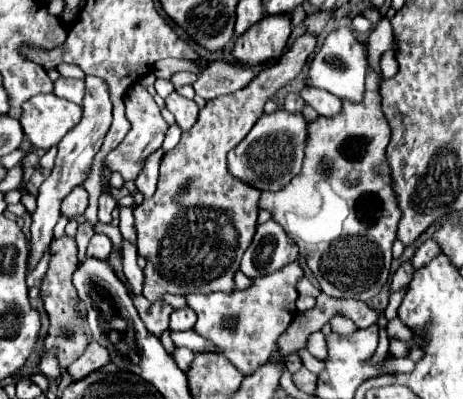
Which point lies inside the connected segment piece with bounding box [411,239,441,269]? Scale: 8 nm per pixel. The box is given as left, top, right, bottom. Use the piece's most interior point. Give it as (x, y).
(429, 249)

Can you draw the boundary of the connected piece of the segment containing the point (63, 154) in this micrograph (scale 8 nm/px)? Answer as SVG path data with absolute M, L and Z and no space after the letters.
M85 77L87 83L87 93L83 99L83 117L79 121L77 127L73 127L73 131L69 131L65 135L65 139L61 139L61 143L57 145L57 159L55 159L55 169L51 171L51 177L45 179L45 183L39 189L37 195L37 211L33 213L33 225L31 225L31 241L29 241L29 269L33 269L41 257L45 255L51 239L53 239L53 227L61 215L59 207L61 201L71 193L73 187L81 185L87 175L91 173L91 161L97 155L97 151L101 149L101 143L111 127L111 99L109 99L109 89L107 83L103 79L97 77Z

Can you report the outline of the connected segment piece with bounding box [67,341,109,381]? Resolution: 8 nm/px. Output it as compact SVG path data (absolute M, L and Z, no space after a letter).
M91 341L87 351L83 353L79 359L74 361L68 368L73 381L85 379L85 375L91 375L93 371L97 371L99 367L105 367L109 363L109 353L105 347L101 347L99 343Z

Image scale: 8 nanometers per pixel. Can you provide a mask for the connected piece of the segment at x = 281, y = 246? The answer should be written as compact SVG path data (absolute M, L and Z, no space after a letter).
M269 219L257 227L249 249L241 259L241 271L253 279L269 275L287 263L293 263L297 255L297 245L285 235L279 223Z

